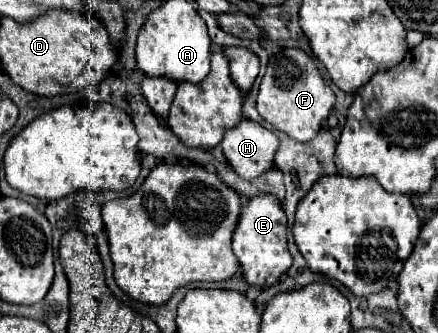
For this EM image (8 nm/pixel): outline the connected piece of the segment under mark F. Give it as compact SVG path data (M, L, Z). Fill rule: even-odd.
M282 49L270 57L266 75L260 83L256 107L260 117L274 129L286 133L294 141L310 141L322 129L322 123L334 109L334 103L334 91L324 83L316 63L302 49Z

